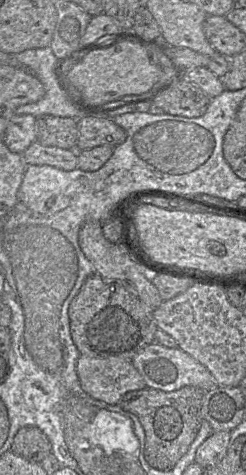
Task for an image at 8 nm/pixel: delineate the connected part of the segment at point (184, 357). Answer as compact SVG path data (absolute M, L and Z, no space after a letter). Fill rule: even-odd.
M153 342L138 352L132 359L134 367L143 378L146 388L165 392L174 391L184 386L195 386L208 391L218 386L210 371L180 348L168 348Z

